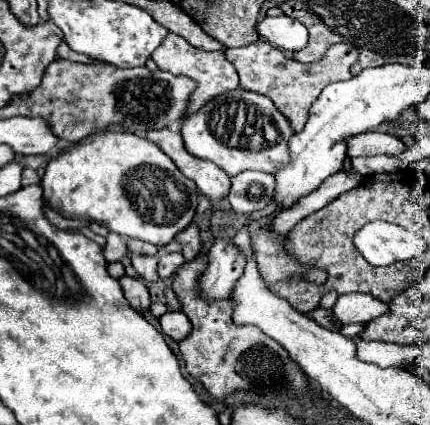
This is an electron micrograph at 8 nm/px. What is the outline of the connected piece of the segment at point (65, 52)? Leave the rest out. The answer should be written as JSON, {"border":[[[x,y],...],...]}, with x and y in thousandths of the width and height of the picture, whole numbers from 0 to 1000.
{"border":[[[144,96],[144,101],[140,101],[140,111],[135,111],[135,129],[140,129],[144,139],[163,139],[163,144],[186,144],[186,148],[219,148],[209,134],[195,134],[195,129],[186,129],[186,125],[167,120],[167,115],[158,111],[158,101],[153,101],[153,96]]]}

